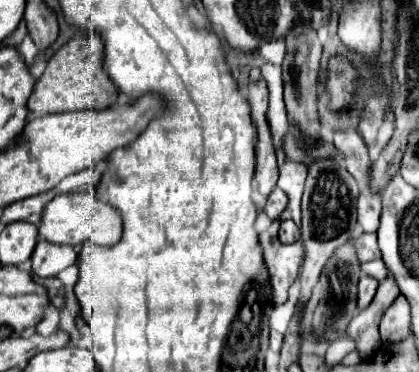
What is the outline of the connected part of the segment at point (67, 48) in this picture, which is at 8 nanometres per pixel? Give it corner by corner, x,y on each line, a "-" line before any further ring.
78,33
62,49
58,49
38,77
32,95
28,97
30,113
66,113
76,109
106,109
118,99
118,91
102,67
102,41
92,33

